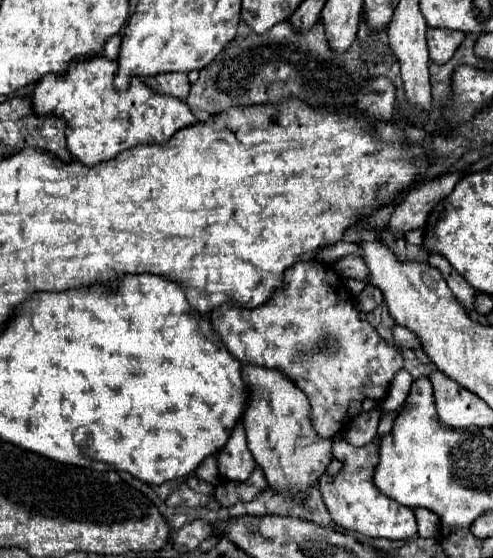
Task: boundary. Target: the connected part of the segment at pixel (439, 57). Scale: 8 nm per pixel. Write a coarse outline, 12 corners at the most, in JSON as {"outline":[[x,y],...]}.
{"outline":[[428,29],[434,63],[446,63],[464,41],[462,31]]}

